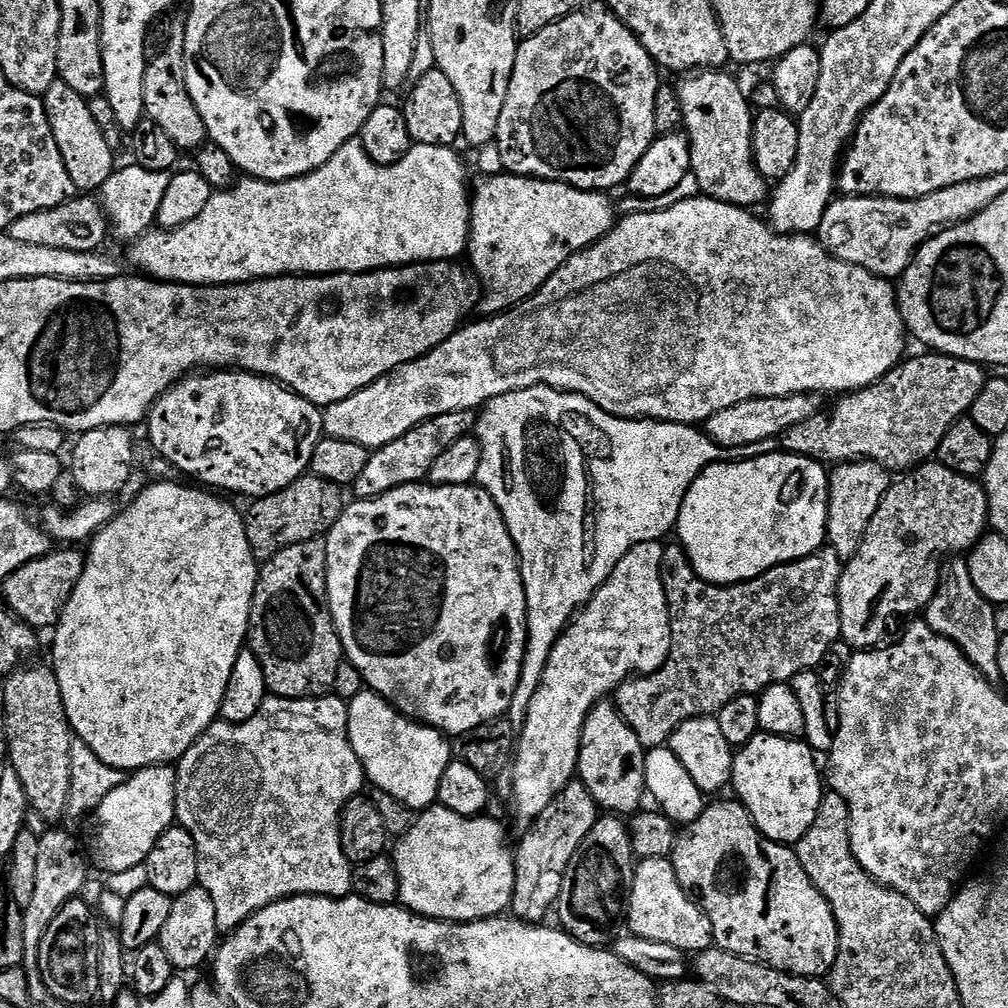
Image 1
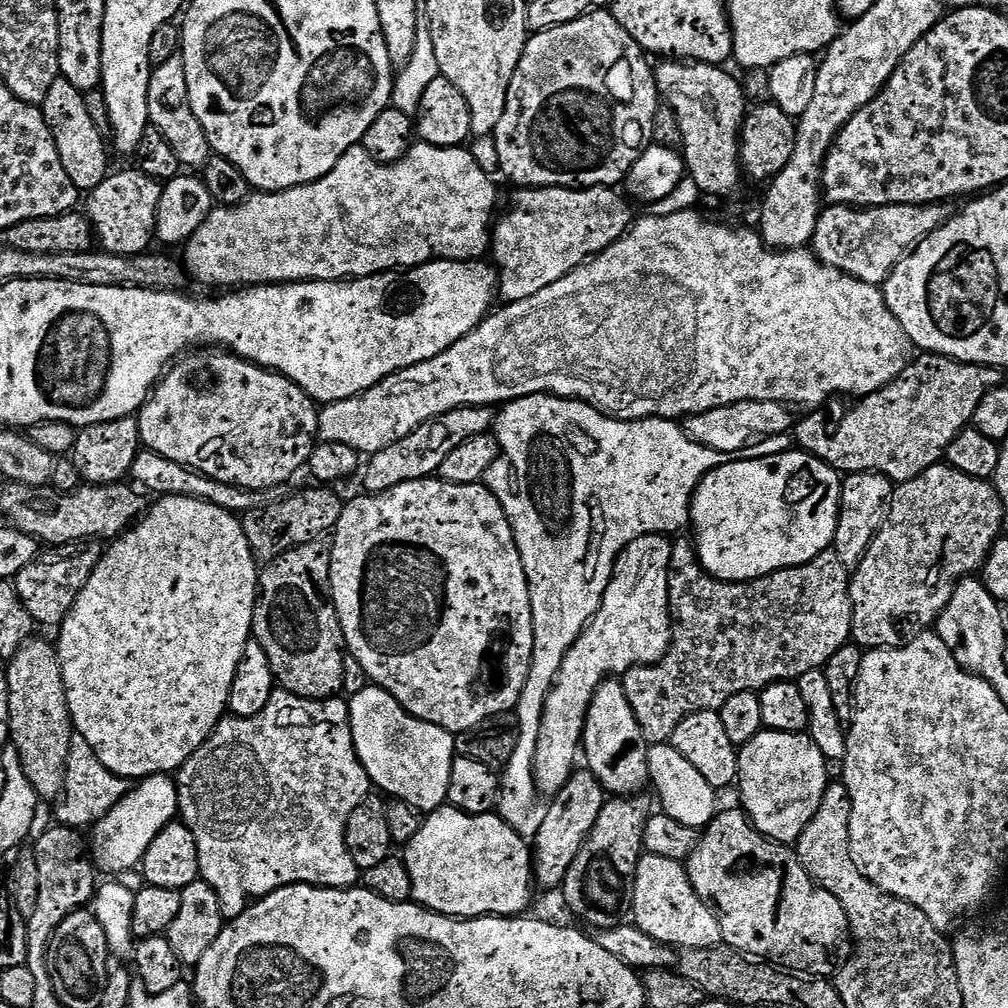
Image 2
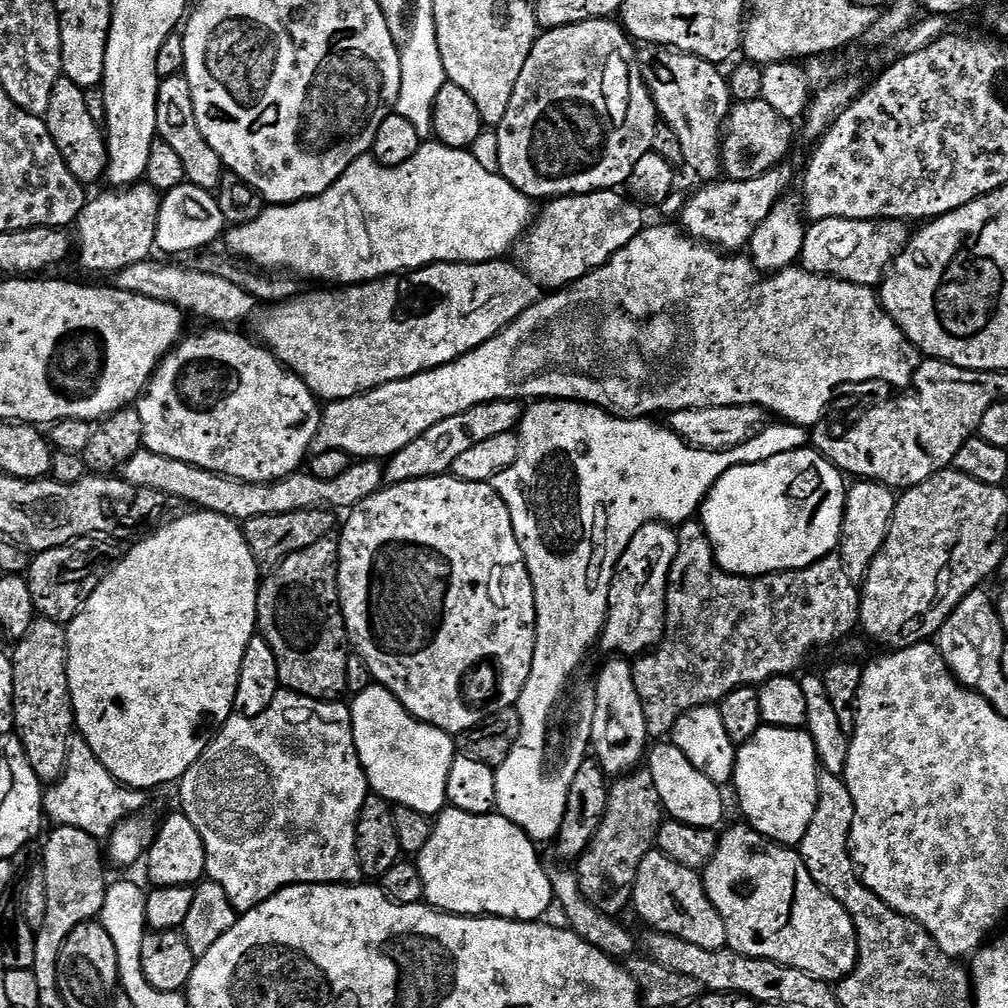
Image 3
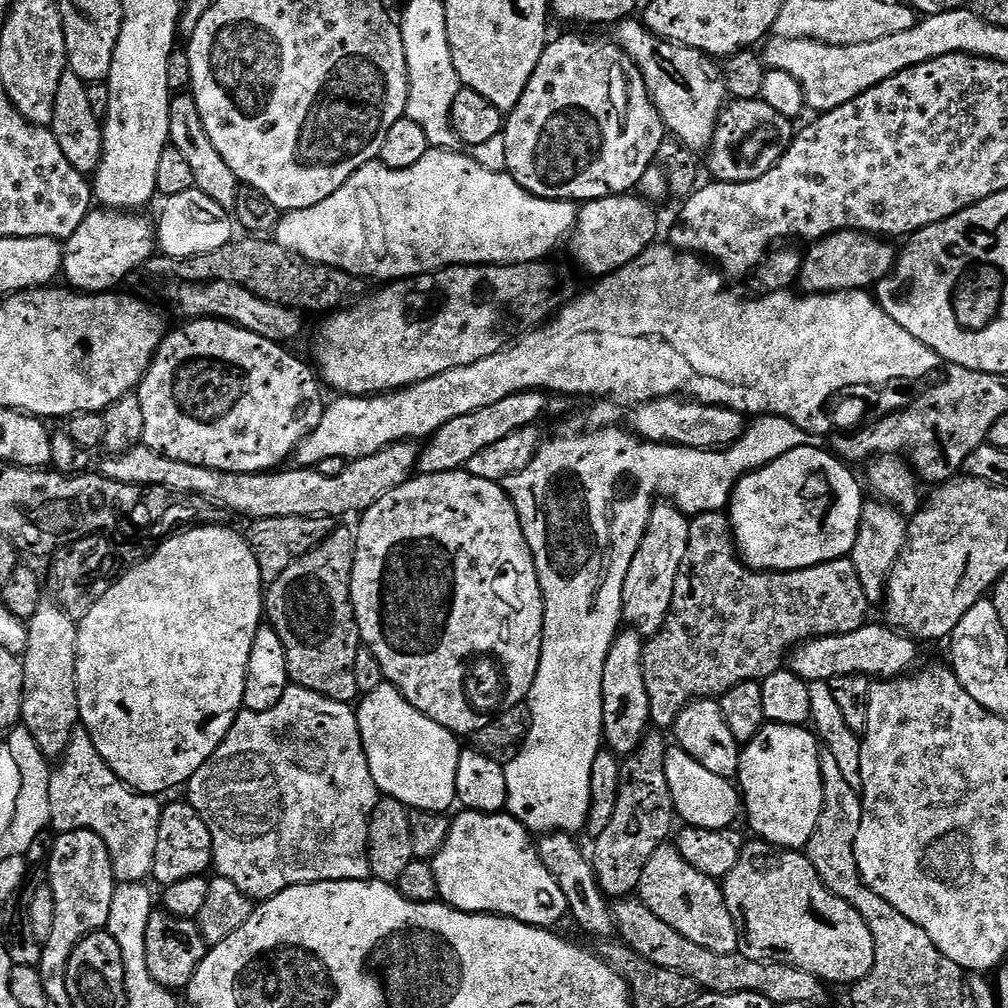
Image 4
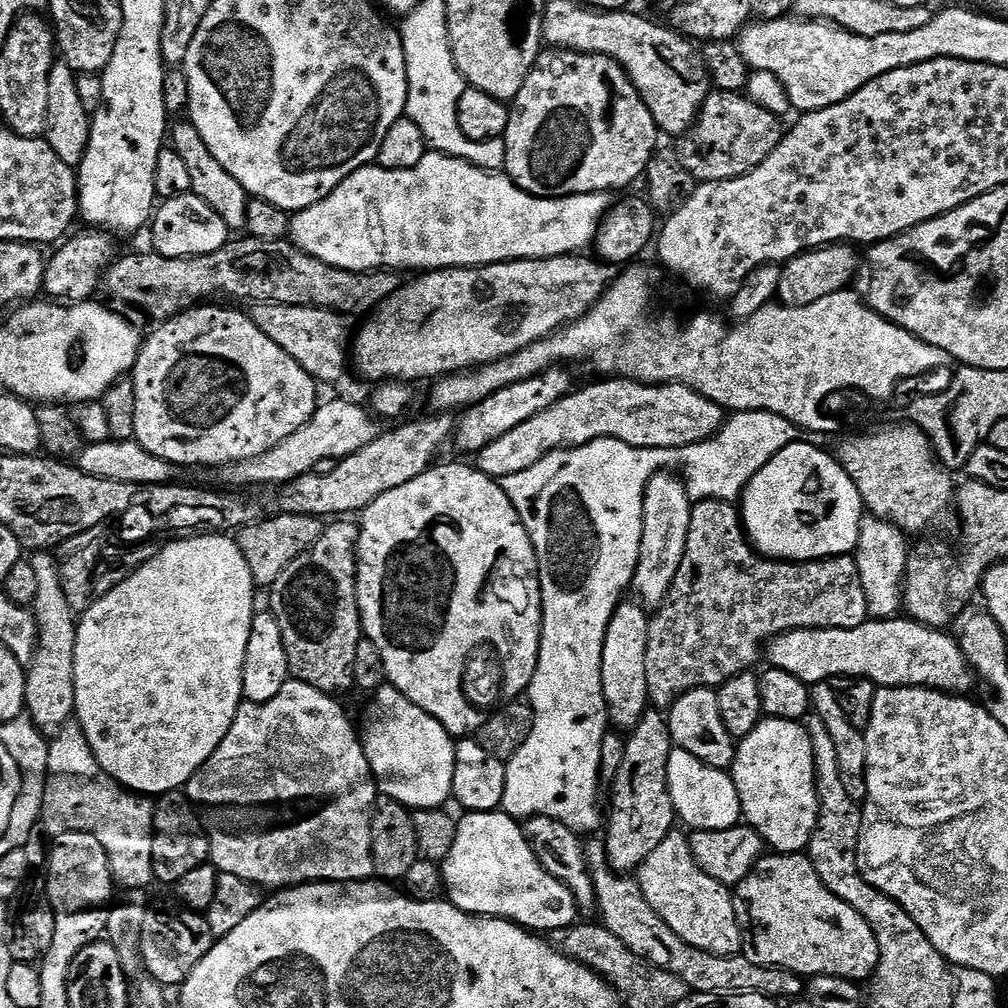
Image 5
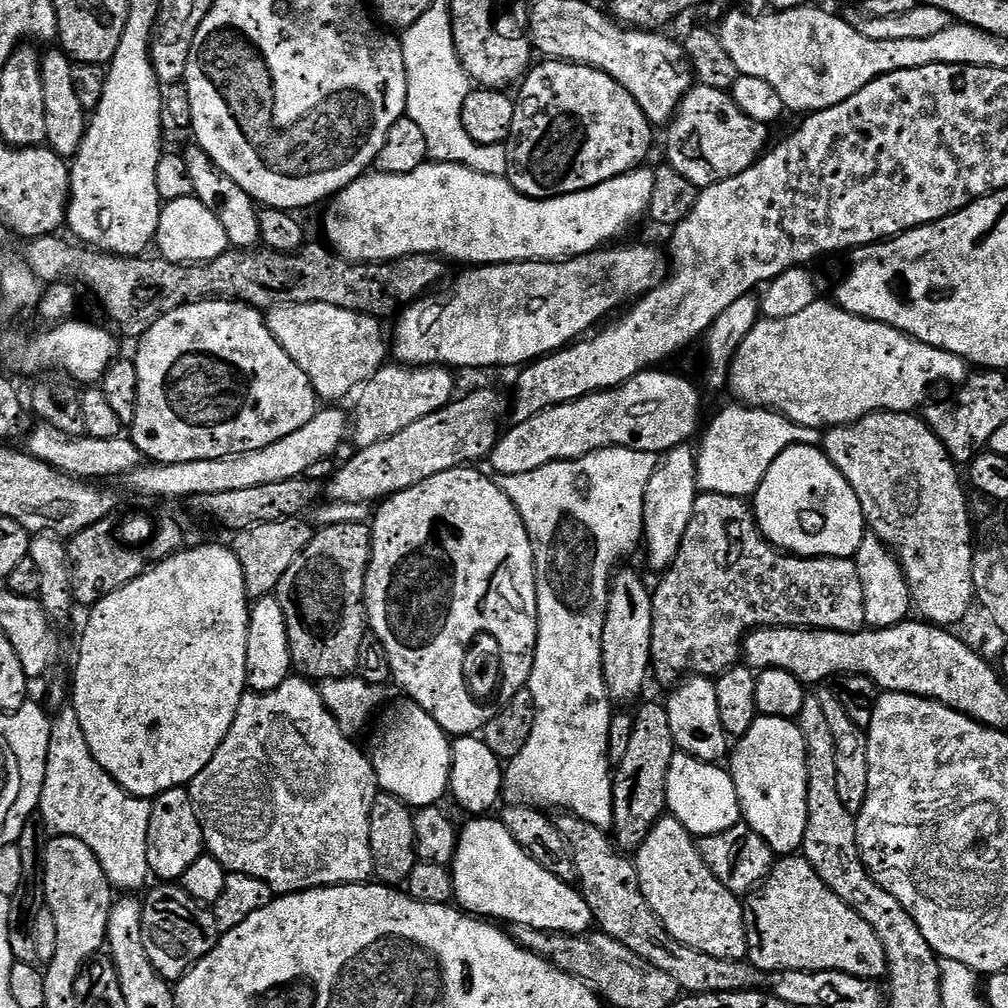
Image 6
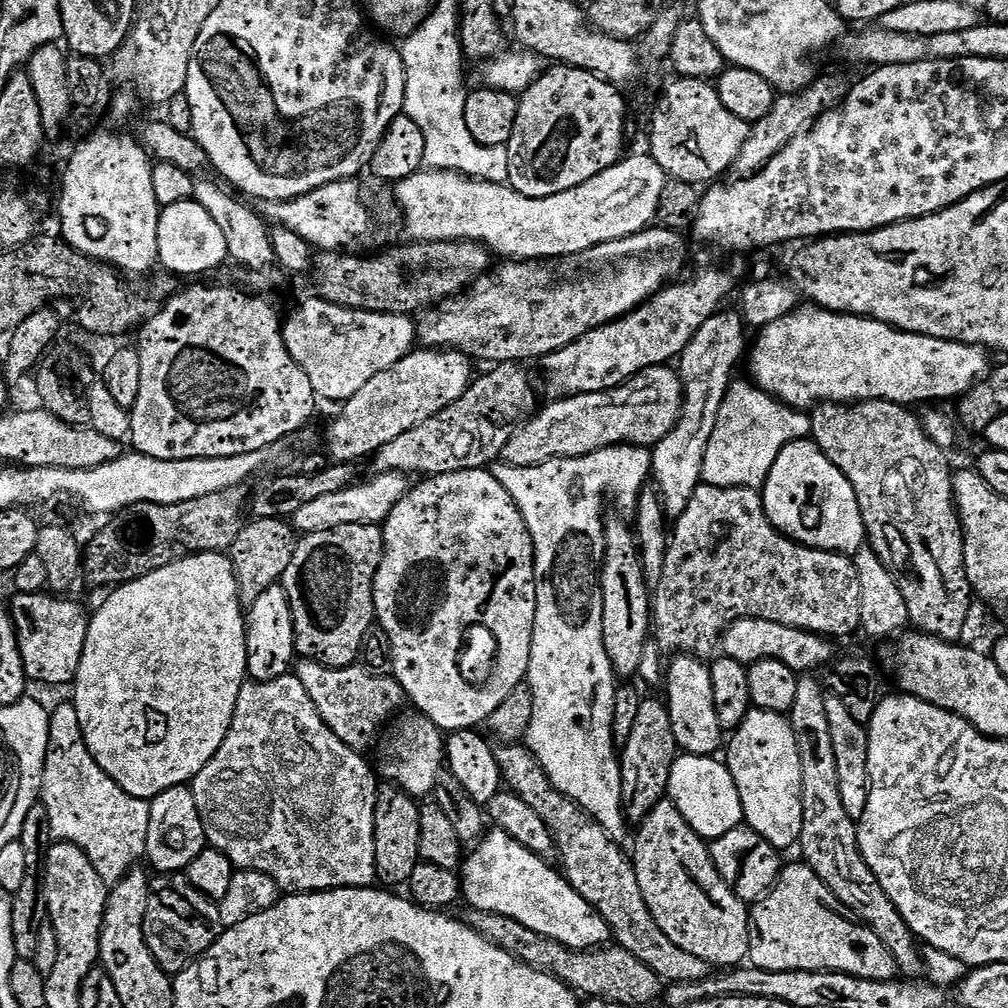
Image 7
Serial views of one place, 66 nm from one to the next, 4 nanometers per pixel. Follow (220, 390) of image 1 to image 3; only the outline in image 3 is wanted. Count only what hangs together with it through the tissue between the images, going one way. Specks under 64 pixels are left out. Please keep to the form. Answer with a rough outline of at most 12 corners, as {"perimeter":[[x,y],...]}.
{"perimeter":[[185,335],[144,448],[252,482],[301,471],[321,401],[255,339]]}

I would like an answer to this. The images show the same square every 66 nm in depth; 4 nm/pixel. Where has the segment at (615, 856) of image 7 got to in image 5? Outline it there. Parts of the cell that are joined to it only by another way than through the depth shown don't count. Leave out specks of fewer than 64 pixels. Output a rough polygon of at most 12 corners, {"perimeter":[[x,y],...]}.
{"perimeter":[[587,845],[596,912],[618,942],[693,993],[801,995],[802,980],[690,946],[631,875]]}

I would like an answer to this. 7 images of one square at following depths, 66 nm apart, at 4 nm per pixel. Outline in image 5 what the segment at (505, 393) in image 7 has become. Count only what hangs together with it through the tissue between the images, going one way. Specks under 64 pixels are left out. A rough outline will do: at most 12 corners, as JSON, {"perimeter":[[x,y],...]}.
{"perimeter":[[448,414],[397,423],[330,474],[279,489],[281,513],[348,518],[414,482],[454,436]]}

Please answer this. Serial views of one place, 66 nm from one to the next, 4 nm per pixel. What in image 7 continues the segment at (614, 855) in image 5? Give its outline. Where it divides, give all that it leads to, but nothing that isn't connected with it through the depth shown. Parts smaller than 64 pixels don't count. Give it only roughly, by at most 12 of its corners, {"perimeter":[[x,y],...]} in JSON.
{"perimeter":[[641,699],[620,773],[625,821],[667,797],[677,755],[665,701]]}

